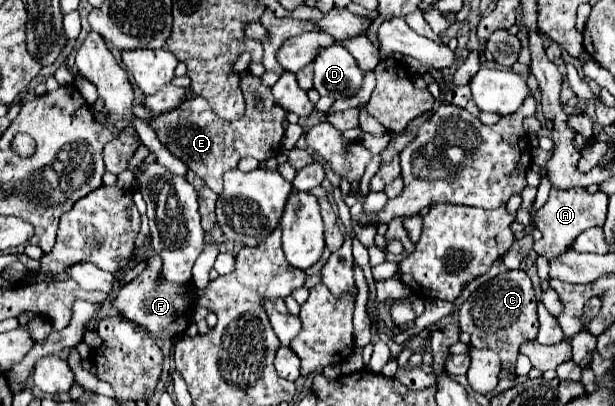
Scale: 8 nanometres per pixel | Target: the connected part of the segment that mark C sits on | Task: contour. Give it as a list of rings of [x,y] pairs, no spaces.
[[[522,269],[504,271],[480,285],[472,295],[468,295],[458,309],[458,325],[470,335],[474,347],[496,349],[502,359],[502,369],[514,373],[518,347],[524,341],[534,341],[538,335],[538,315],[536,297],[528,275]]]

